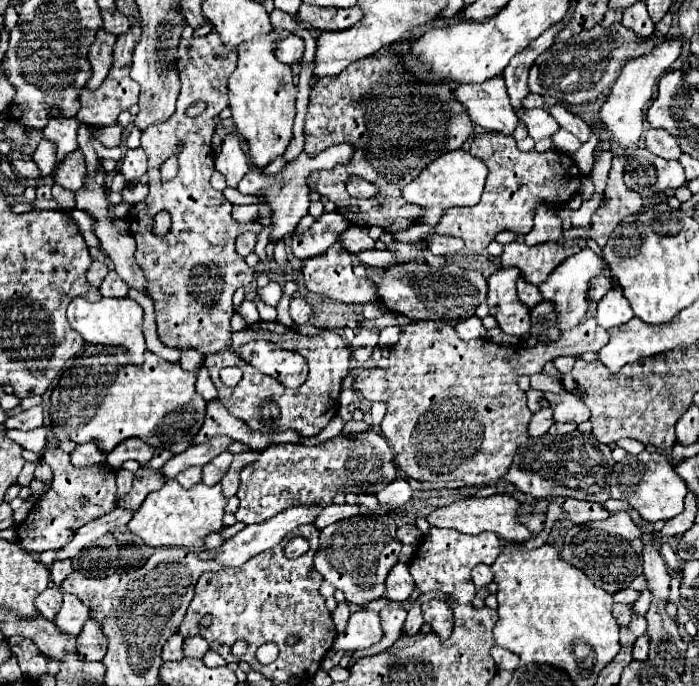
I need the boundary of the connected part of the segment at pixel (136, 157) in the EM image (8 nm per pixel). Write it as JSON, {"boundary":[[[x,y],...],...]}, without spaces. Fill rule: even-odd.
{"boundary":[[[129,148],[121,158],[121,174],[127,182],[137,182],[147,172],[147,154],[143,148]]]}

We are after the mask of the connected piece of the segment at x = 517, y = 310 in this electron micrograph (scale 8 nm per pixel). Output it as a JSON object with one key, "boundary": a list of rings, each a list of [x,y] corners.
{"boundary":[[[501,268],[487,278],[489,294],[487,304],[491,306],[491,316],[497,320],[505,334],[523,336],[531,328],[531,318],[527,306],[519,302],[515,282],[519,278],[519,268]]]}

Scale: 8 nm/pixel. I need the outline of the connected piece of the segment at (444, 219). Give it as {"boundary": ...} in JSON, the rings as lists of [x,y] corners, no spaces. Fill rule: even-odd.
{"boundary":[[[485,132],[485,134],[475,136],[469,152],[473,156],[481,158],[489,168],[481,202],[475,206],[449,208],[441,216],[439,224],[435,226],[417,223],[403,232],[397,232],[397,234],[393,234],[393,238],[397,242],[411,244],[426,242],[432,234],[447,232],[451,236],[463,238],[469,244],[471,252],[479,252],[481,248],[487,248],[487,244],[501,230],[515,230],[515,234],[527,234],[533,226],[533,210],[539,204],[545,202],[545,204],[559,206],[559,204],[567,202],[573,194],[579,192],[583,174],[579,172],[579,168],[575,166],[575,162],[571,160],[569,154],[567,154],[567,162],[565,162],[565,156],[559,154],[557,150],[519,152],[513,136],[503,136],[499,132]]]}

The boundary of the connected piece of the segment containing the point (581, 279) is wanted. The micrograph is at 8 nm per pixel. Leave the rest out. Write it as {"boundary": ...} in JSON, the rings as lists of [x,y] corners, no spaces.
{"boundary":[[[579,250],[577,254],[569,256],[563,264],[559,264],[551,276],[539,286],[541,294],[545,300],[551,300],[555,302],[555,306],[559,308],[559,328],[565,332],[573,326],[577,326],[581,322],[581,318],[585,316],[587,312],[587,292],[589,292],[589,284],[591,284],[591,278],[603,274],[603,270],[609,270],[609,264],[599,256],[595,254],[593,250]]]}

